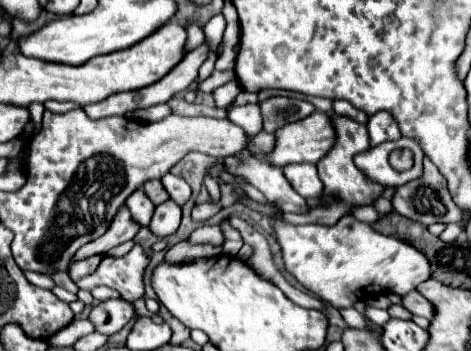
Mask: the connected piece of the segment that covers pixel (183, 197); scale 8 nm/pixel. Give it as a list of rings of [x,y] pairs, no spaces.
[[[166,173],[166,175],[162,177],[162,185],[164,185],[164,189],[170,193],[170,199],[176,201],[180,207],[182,207],[184,203],[188,203],[188,199],[190,199],[190,195],[192,195],[192,189],[190,189],[190,185],[188,185],[182,177],[176,177],[176,175],[172,175],[172,173]]]

